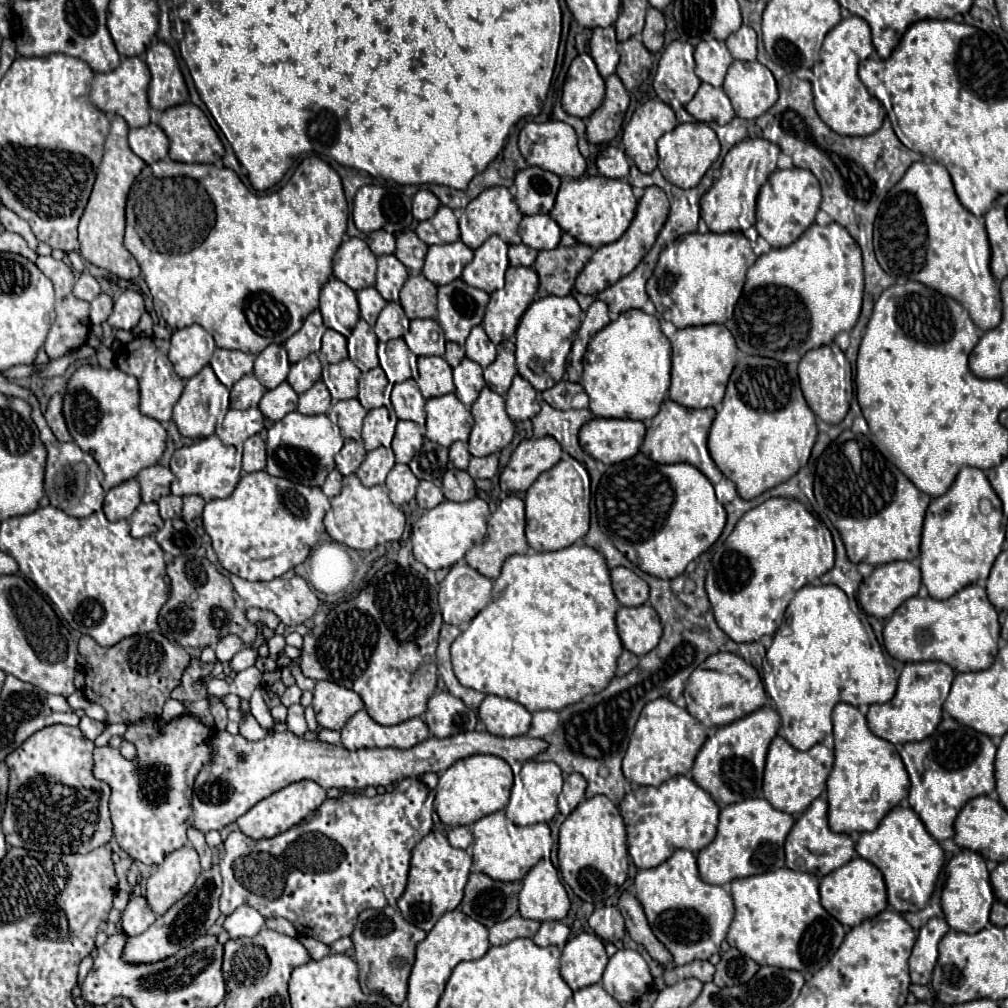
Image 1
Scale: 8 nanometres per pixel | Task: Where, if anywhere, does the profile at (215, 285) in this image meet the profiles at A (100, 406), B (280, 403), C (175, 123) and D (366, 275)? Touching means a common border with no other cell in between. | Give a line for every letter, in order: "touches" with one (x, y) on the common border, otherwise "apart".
A: apart
B: apart
C: touches (189, 162)
D: touches (334, 255)

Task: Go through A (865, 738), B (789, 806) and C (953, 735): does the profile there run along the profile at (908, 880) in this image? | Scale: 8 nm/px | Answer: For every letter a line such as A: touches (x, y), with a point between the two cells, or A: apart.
A: touches (880, 821)
B: apart
C: touches (924, 824)

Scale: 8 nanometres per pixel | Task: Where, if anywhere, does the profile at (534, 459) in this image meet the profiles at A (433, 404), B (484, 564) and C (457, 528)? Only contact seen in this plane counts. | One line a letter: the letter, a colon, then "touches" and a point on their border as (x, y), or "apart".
A: apart
B: touches (513, 493)
C: apart

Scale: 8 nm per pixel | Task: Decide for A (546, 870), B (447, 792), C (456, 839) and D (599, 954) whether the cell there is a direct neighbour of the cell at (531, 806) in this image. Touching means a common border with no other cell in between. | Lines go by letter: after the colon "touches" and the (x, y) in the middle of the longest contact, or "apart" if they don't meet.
A: apart
B: touches (510, 793)
C: apart
D: apart

